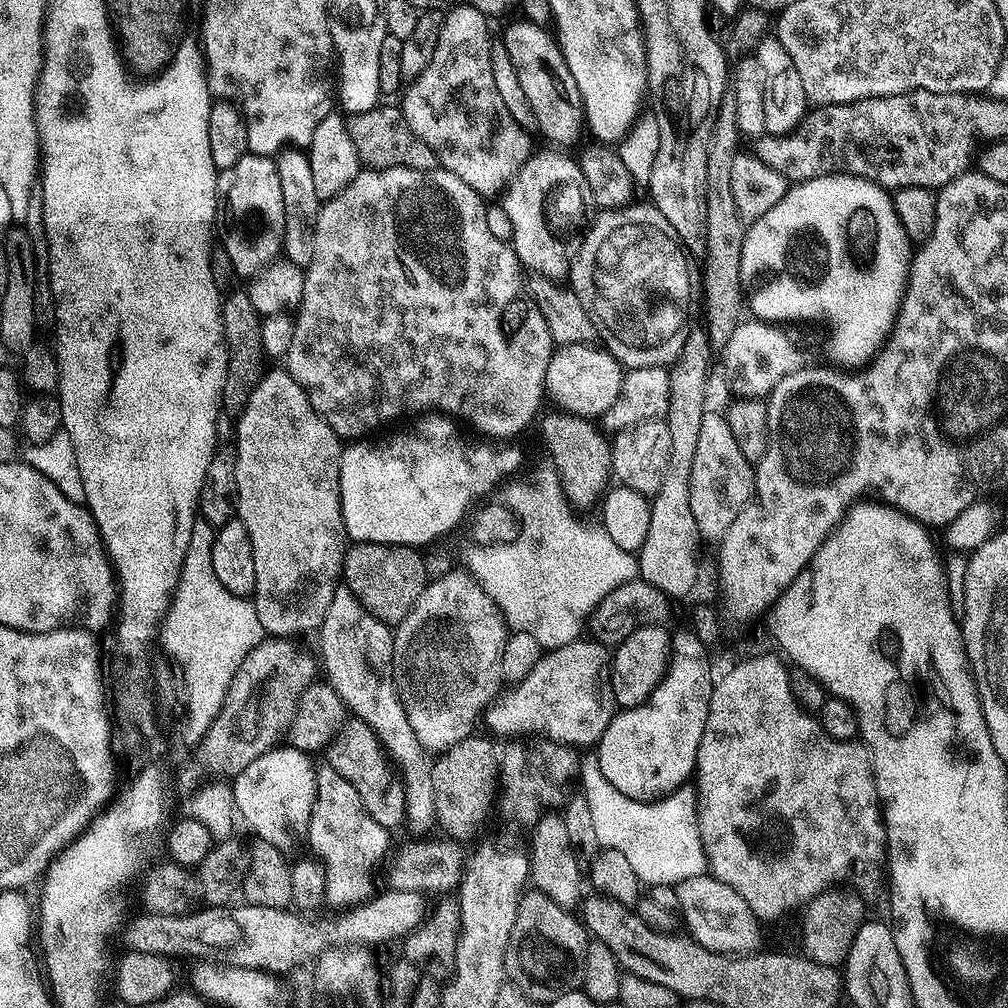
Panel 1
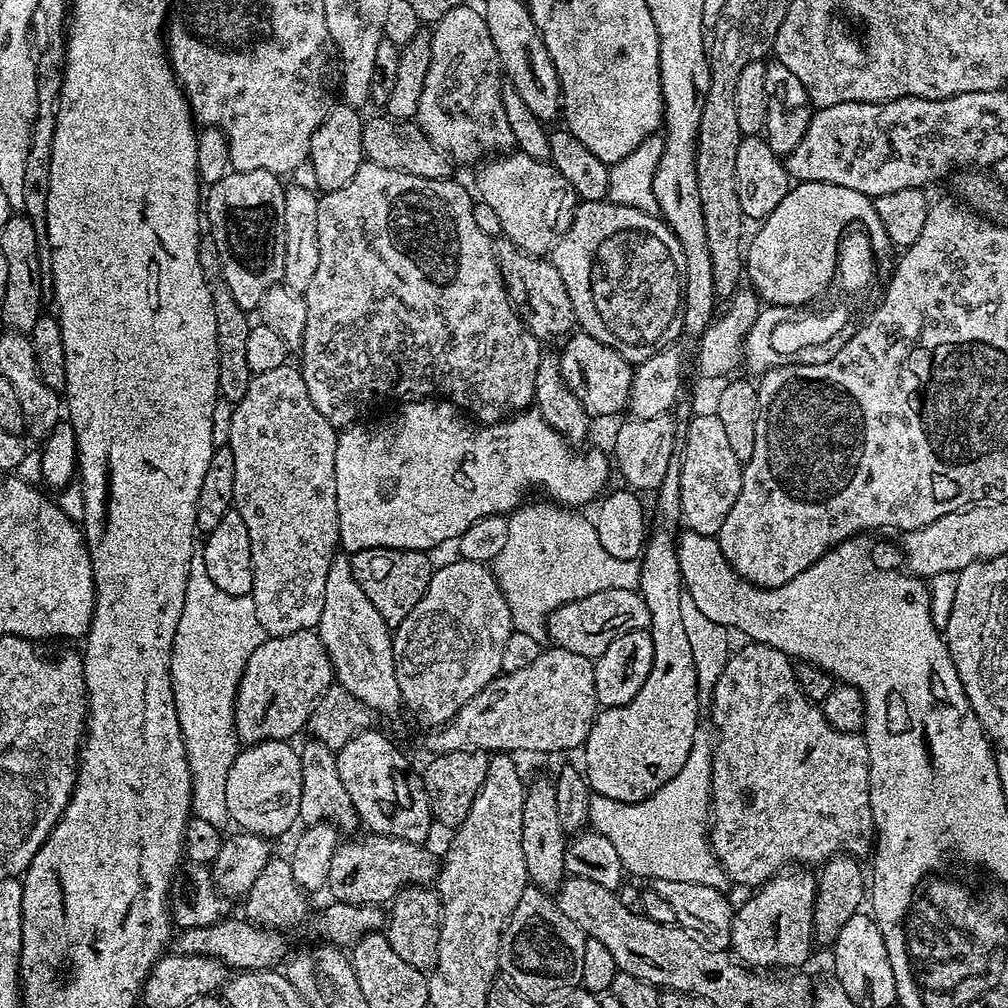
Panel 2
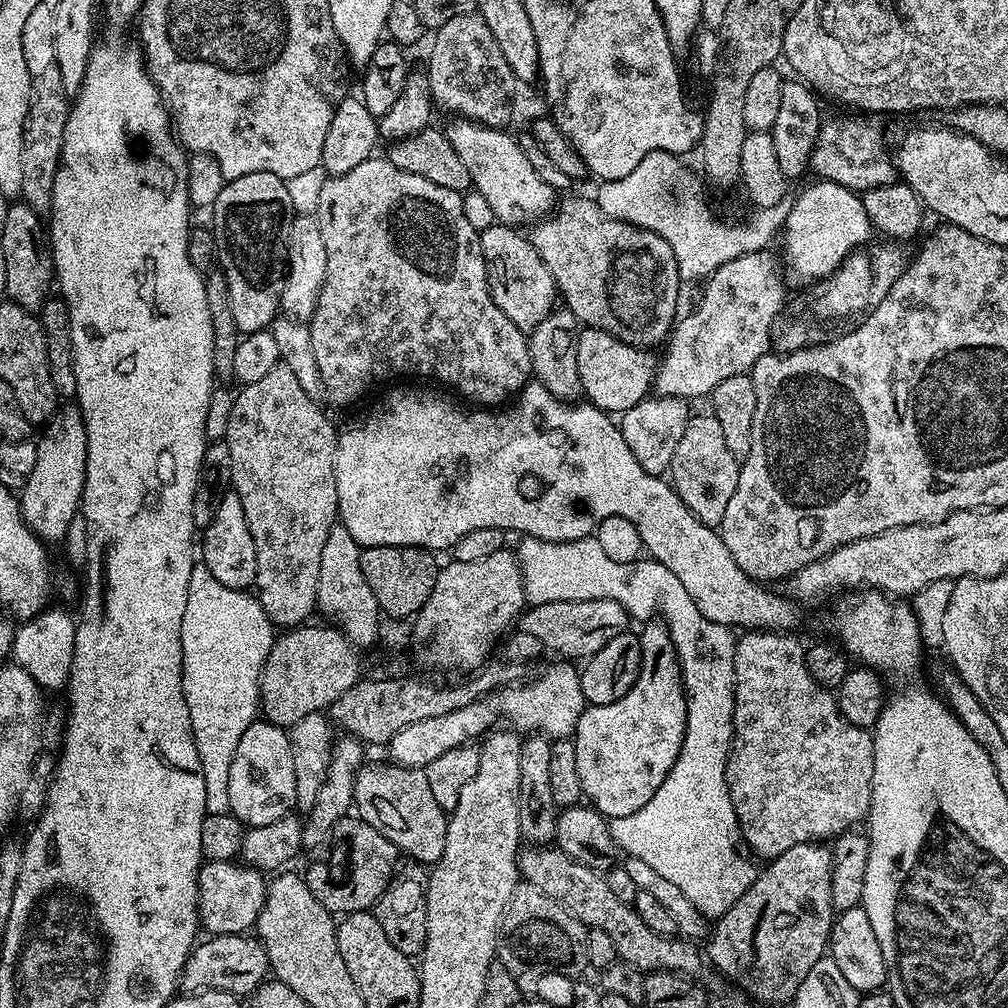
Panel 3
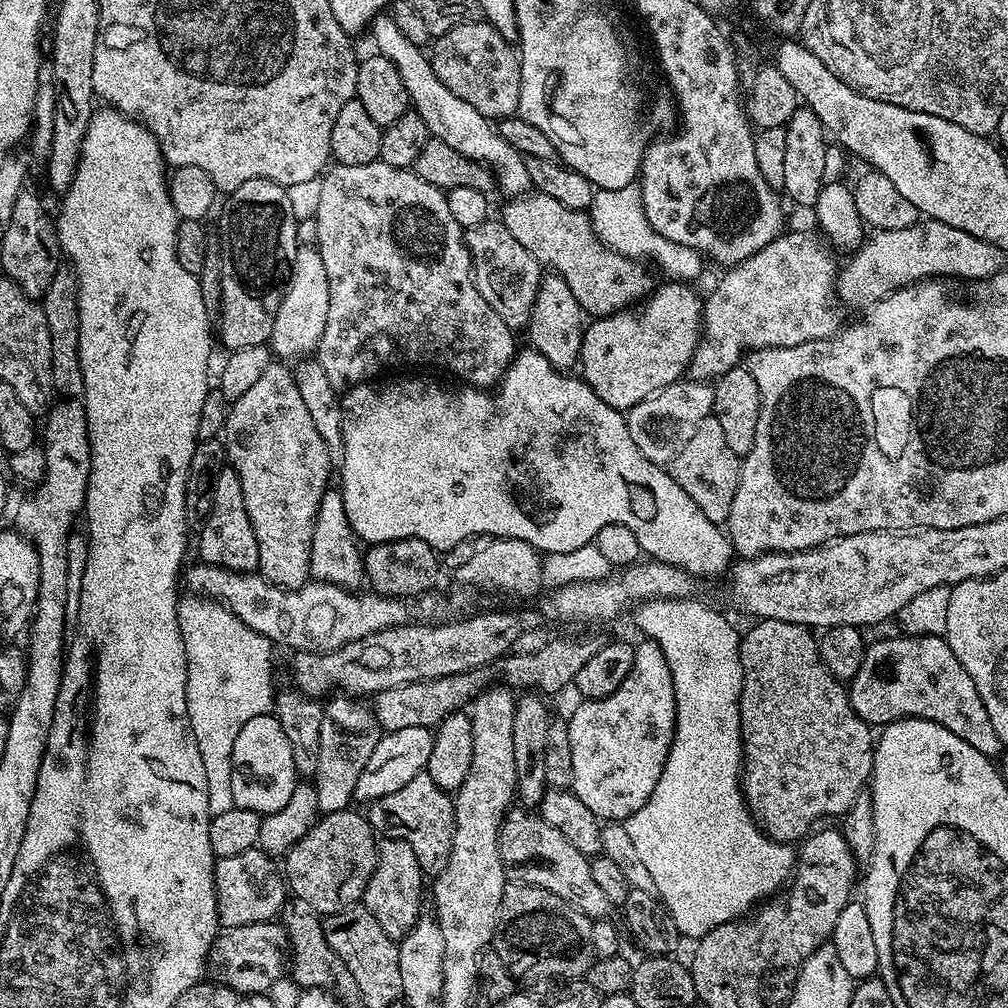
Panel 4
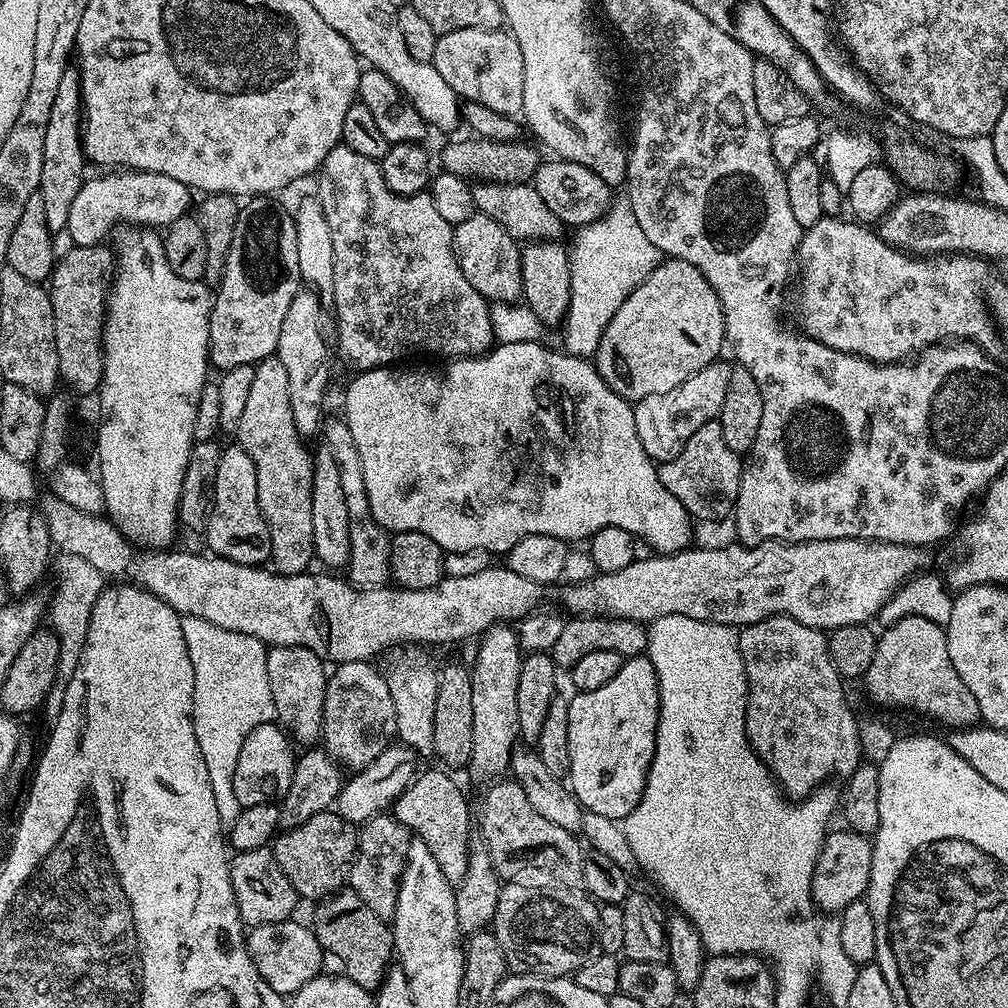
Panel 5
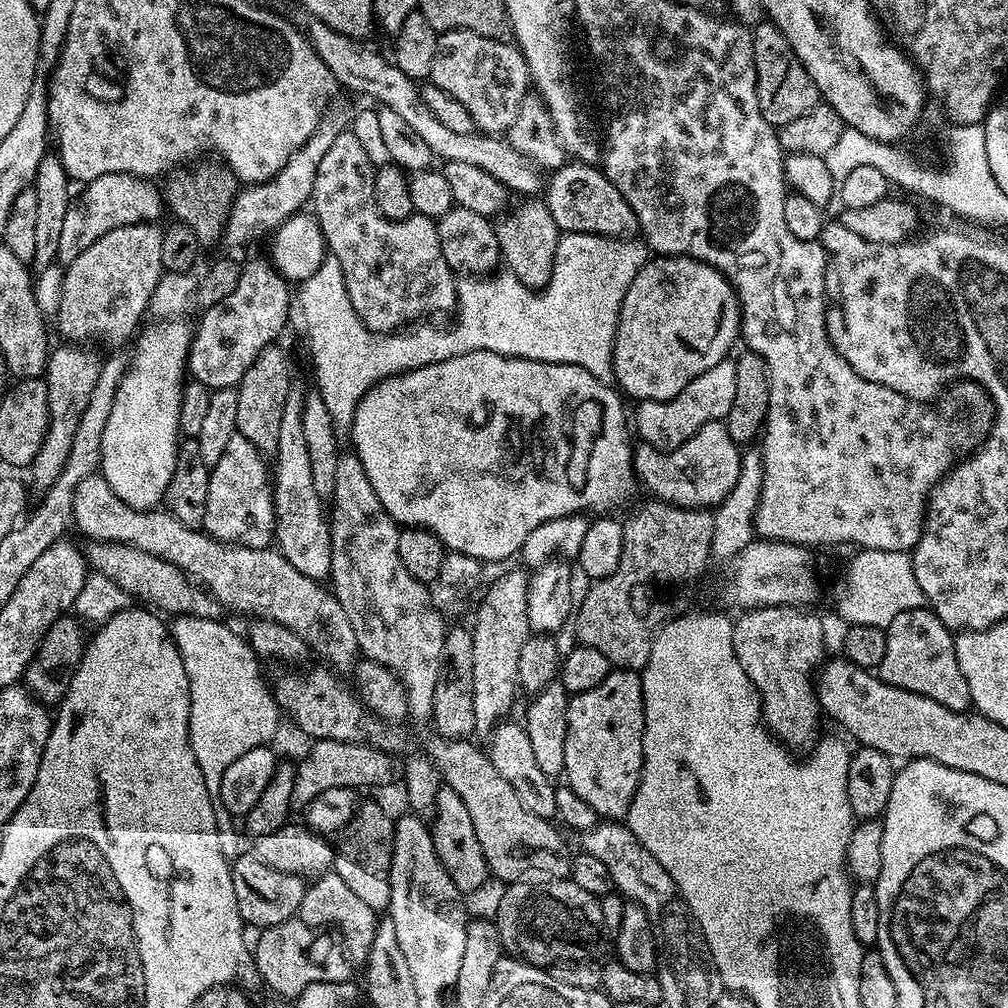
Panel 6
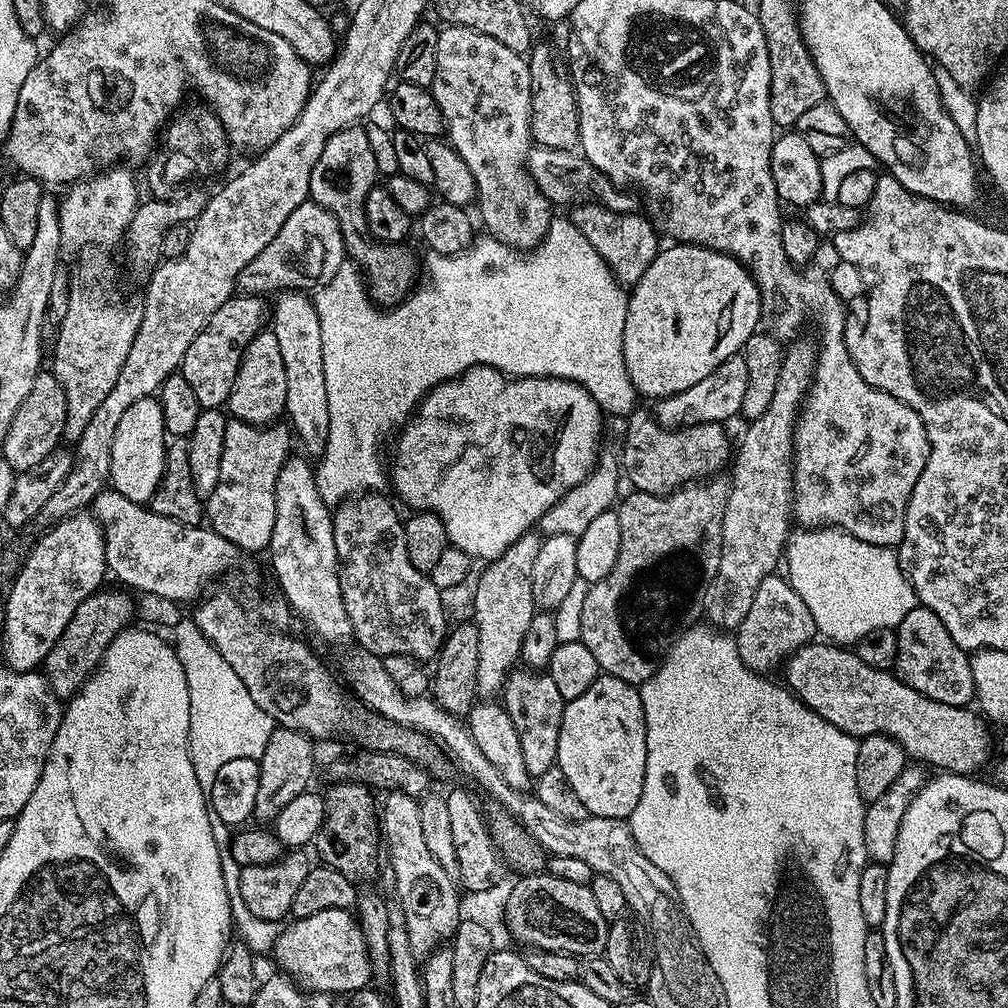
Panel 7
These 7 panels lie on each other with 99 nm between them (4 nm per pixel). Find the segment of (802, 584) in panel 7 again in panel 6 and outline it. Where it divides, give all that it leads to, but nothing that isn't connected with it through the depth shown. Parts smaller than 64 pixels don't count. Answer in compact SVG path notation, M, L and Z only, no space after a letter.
M865 548L855 553L857 556L844 568L844 581L840 584L840 593L836 596L836 612L845 620L845 625L878 624L886 626L898 618L906 610L925 607L922 586L918 586L918 578L914 578L914 566L909 553L894 550L874 550Z

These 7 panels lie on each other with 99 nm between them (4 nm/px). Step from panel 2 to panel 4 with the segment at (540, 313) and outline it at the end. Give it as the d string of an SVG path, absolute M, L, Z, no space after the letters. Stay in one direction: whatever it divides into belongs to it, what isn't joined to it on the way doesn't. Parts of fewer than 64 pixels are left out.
M489 218L476 228L467 229L466 239L472 259L472 279L476 282L478 294L490 302L490 310L494 310L508 328L527 329L542 275L540 261L526 250L526 246L518 243L499 219Z

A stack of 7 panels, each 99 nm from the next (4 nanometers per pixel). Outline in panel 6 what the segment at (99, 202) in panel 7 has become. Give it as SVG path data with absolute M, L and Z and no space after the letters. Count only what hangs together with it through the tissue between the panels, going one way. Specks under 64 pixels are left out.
M64 342L61 345L61 348L53 347L49 351L48 366L42 377L48 383L50 422L46 438L42 442L42 450L38 450L34 462L30 465L32 480L40 494L47 492L51 484L58 482L58 474L62 474L62 469L66 467L70 458L70 445L74 443L74 434L78 431L78 422L82 422L86 402L90 402L90 394L94 394L94 386L98 386L102 365L102 356L91 352L91 347L75 342Z

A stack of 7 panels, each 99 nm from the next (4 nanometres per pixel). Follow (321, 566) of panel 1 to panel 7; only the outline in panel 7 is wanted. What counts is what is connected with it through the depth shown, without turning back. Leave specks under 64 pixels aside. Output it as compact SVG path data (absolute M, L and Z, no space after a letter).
M262 330L242 354L238 378L234 378L234 386L226 408L235 419L245 420L247 424L267 426L285 415L285 406L286 366L282 366L282 349L279 348L278 338L274 338L271 330Z

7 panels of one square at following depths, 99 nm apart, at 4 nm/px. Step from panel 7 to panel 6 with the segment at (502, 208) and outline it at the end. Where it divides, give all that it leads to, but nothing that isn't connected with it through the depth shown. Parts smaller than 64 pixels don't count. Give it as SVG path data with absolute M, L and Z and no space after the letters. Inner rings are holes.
M466 30L439 33L438 50L434 54L430 80L446 94L462 103L472 115L475 127L485 134L507 133L516 122L518 106L522 106L522 98L530 90L528 64L524 60L524 53L515 43L482 38L482 34L474 34ZM524 198L519 202L521 204L516 209L513 207L505 211L496 224L500 253L507 271L516 275L528 288L543 290L552 277L558 242L562 233L560 227L554 222L554 214L550 214L543 199Z

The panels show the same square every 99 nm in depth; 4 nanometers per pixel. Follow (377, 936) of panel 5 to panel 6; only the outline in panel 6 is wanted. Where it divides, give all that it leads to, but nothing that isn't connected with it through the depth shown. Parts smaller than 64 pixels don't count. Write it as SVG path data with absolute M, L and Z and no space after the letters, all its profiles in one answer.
M329 870L322 876L317 876L304 889L302 906L300 907L298 918L306 922L306 926L317 930L327 929L327 924L333 924L337 928L338 939L344 946L344 953L353 965L363 966L370 954L370 945L374 942L374 930L378 923L378 913L370 910L366 902L361 902L354 895L354 890L342 882L342 878L335 870Z

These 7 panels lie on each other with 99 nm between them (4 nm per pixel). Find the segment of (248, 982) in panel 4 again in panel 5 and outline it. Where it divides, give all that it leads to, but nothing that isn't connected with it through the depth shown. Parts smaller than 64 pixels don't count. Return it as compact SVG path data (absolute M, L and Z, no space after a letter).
M289 918L273 924L255 925L247 933L246 947L248 956L254 962L258 974L274 990L282 994L297 992L306 982L321 975L326 953L318 938L307 923L299 924L296 918Z

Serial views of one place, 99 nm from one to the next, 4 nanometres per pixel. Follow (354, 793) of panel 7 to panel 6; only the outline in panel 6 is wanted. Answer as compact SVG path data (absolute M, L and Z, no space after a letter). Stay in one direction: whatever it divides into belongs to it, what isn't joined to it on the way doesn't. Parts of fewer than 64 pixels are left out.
M361 803L350 822L338 833L334 844L334 870L354 890L361 902L378 914L387 909L390 902L390 870L394 846L394 820L380 804Z

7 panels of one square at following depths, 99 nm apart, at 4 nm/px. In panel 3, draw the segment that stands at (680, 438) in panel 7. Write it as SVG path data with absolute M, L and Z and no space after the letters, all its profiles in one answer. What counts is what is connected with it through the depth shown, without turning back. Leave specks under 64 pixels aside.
M693 415L688 421L682 439L678 441L678 450L674 450L670 483L682 502L704 524L719 526L722 514L726 514L726 505L734 498L734 490L738 490L741 461L726 446L722 429L716 417Z

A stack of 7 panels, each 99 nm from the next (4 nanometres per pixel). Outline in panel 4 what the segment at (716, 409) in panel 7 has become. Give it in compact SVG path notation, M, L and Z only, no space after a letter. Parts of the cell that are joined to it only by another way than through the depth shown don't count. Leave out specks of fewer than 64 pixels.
M684 378L642 398L642 402L627 409L630 438L634 438L634 446L642 450L642 458L661 466L671 465L678 449L690 438L690 434L694 434L698 422L712 415L712 390L711 383Z

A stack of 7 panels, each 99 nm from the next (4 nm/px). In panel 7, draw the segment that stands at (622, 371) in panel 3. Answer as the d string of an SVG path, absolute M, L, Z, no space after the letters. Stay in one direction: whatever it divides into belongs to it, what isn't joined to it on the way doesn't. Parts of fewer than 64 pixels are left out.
M673 243L668 247L672 248L661 247L657 251L654 262L650 262L650 266L646 266L646 274L642 274L638 283L631 285L628 298L626 330L624 331L624 361L626 362L626 370L630 374L630 382L641 397L663 398L678 394L682 390L690 390L690 386L694 386L694 382L702 382L702 378L706 378L706 374L710 374L719 364L726 362L731 356L737 355L743 349L746 338L750 338L761 323L760 291L756 285L756 279L739 260L727 256L725 252L715 252L697 244Z

